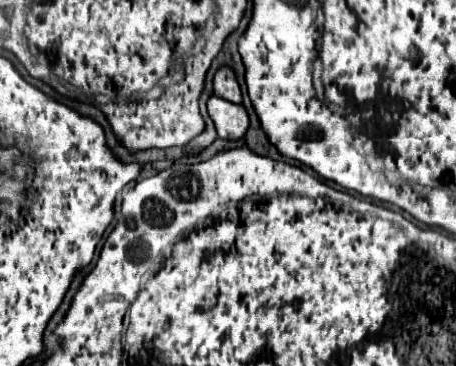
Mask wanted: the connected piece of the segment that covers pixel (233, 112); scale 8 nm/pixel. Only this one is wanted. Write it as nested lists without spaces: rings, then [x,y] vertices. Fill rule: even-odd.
[[[209,96],[207,112],[209,112],[211,120],[215,122],[215,130],[217,130],[219,138],[225,138],[225,140],[243,138],[243,134],[249,126],[249,118],[241,104],[221,100],[219,96]]]

